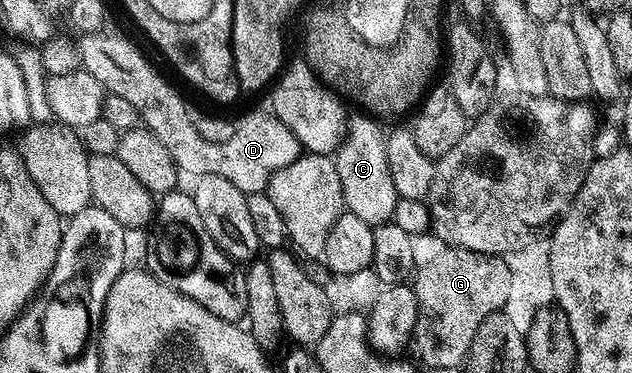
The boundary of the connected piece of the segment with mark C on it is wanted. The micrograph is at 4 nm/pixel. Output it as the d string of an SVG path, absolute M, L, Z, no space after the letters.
M368 114L360 115L348 117L345 139L341 141L341 146L335 153L339 186L343 190L345 199L344 207L351 214L355 214L355 218L363 218L363 222L368 224L374 226L387 224L393 219L393 211L399 199L395 186L391 183L391 170L387 166L387 150L385 149L387 136L386 133L381 133L381 128L377 125L380 123L374 117Z

